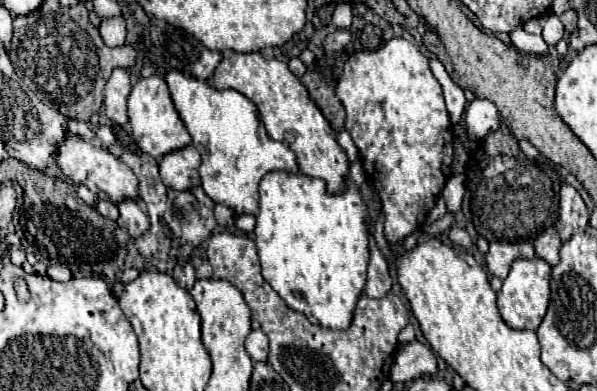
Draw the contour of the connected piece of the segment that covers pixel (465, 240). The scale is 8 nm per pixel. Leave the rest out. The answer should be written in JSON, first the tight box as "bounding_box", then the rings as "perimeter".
{"bounding_box":[448,228,472,250],"perimeter":[[[452,228],[450,234],[448,234],[448,238],[450,238],[454,244],[458,244],[458,246],[462,246],[462,248],[466,248],[466,250],[472,248],[472,240],[470,240],[468,232],[462,230],[462,228]]]}

